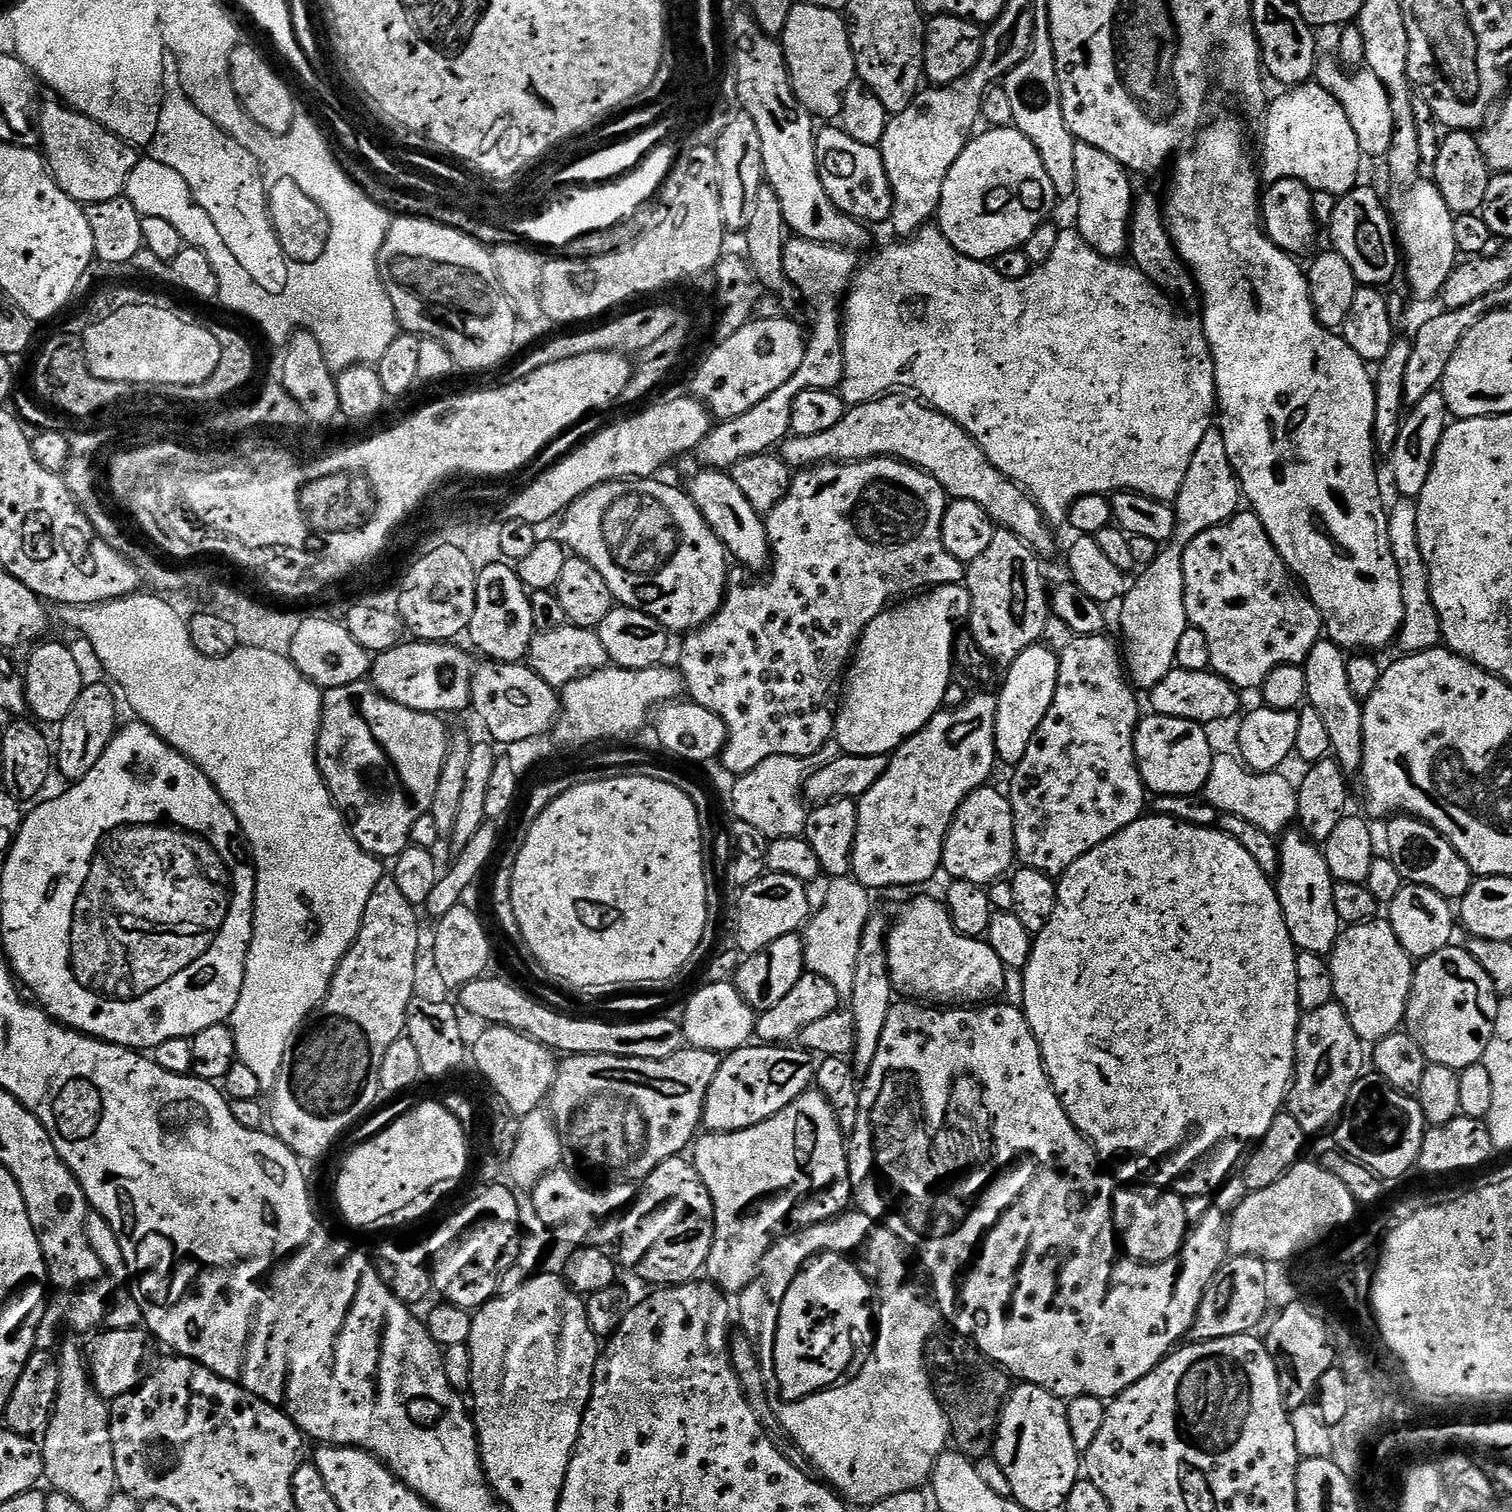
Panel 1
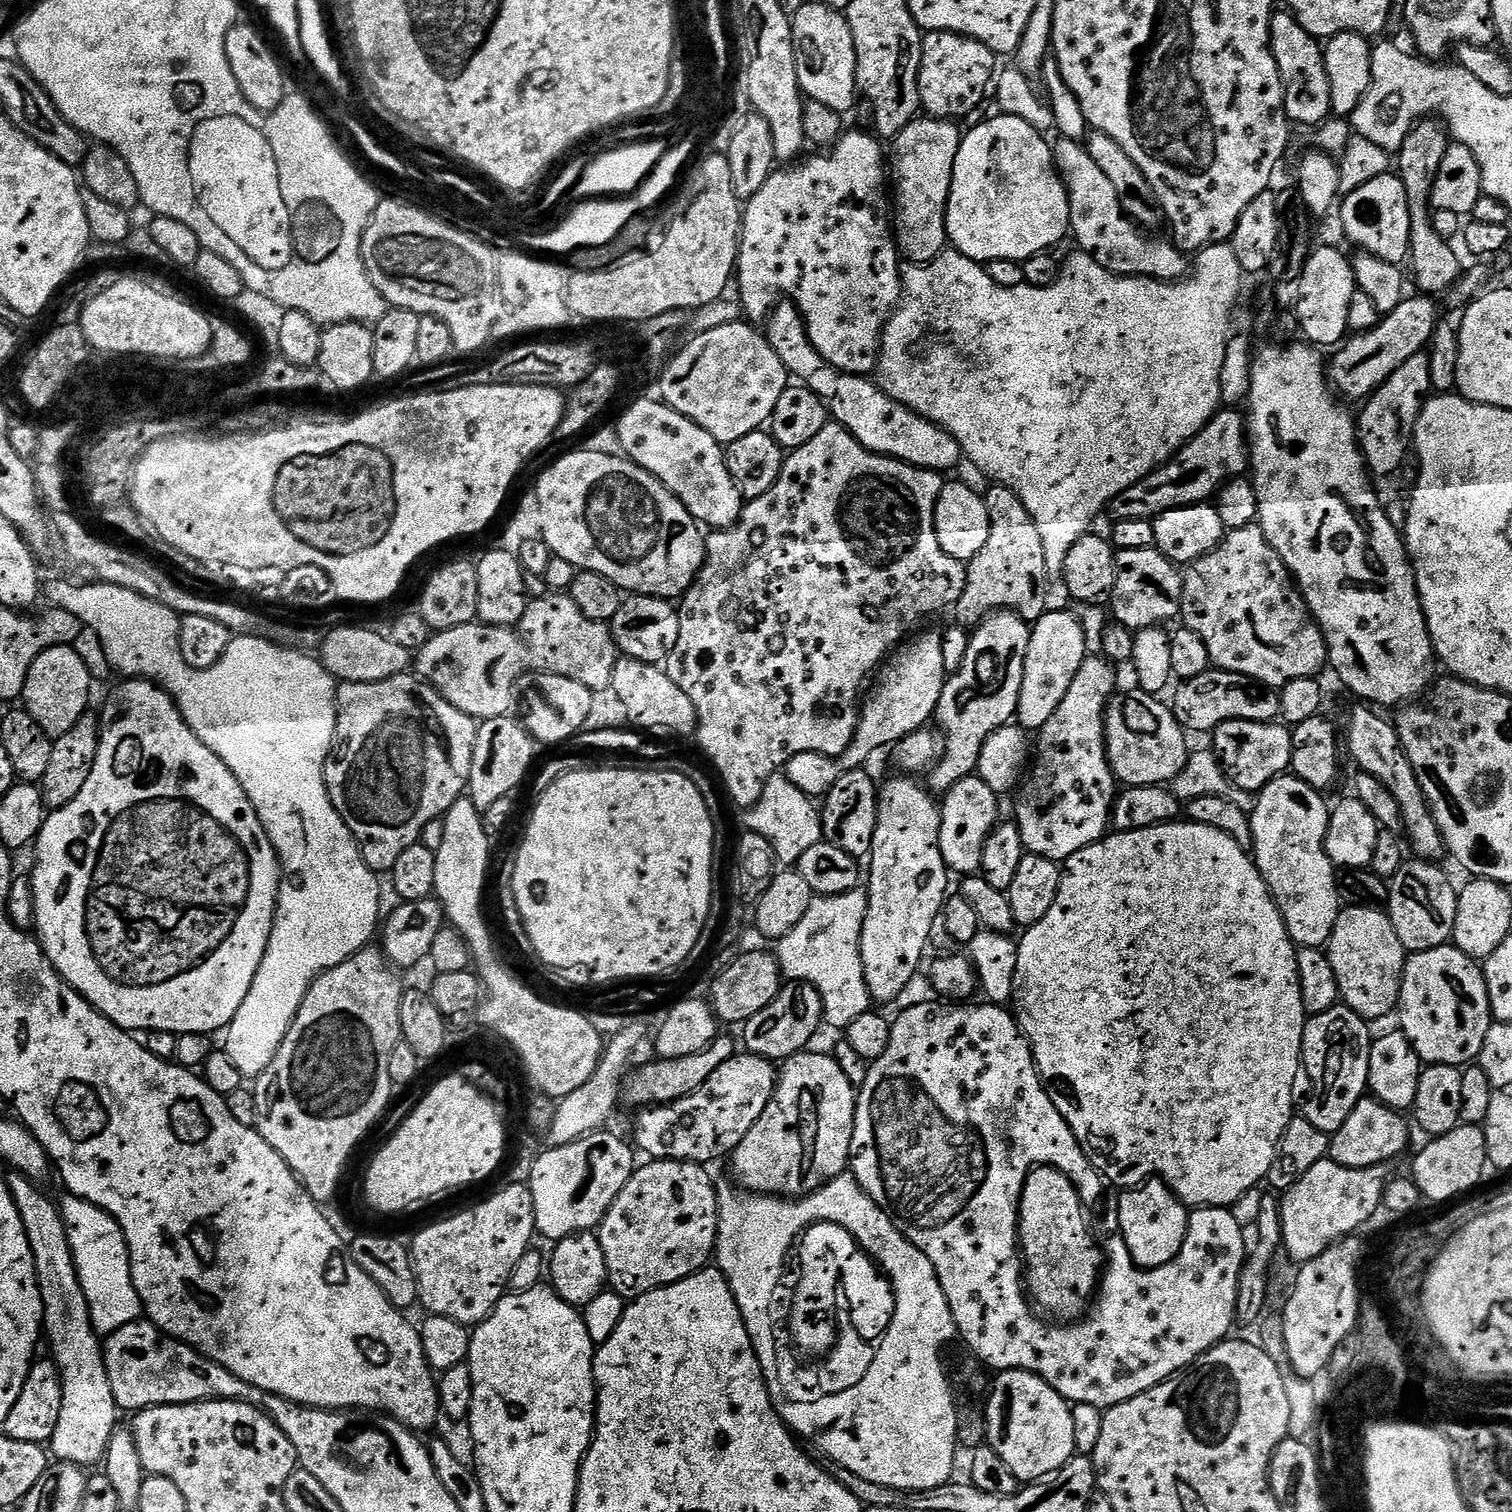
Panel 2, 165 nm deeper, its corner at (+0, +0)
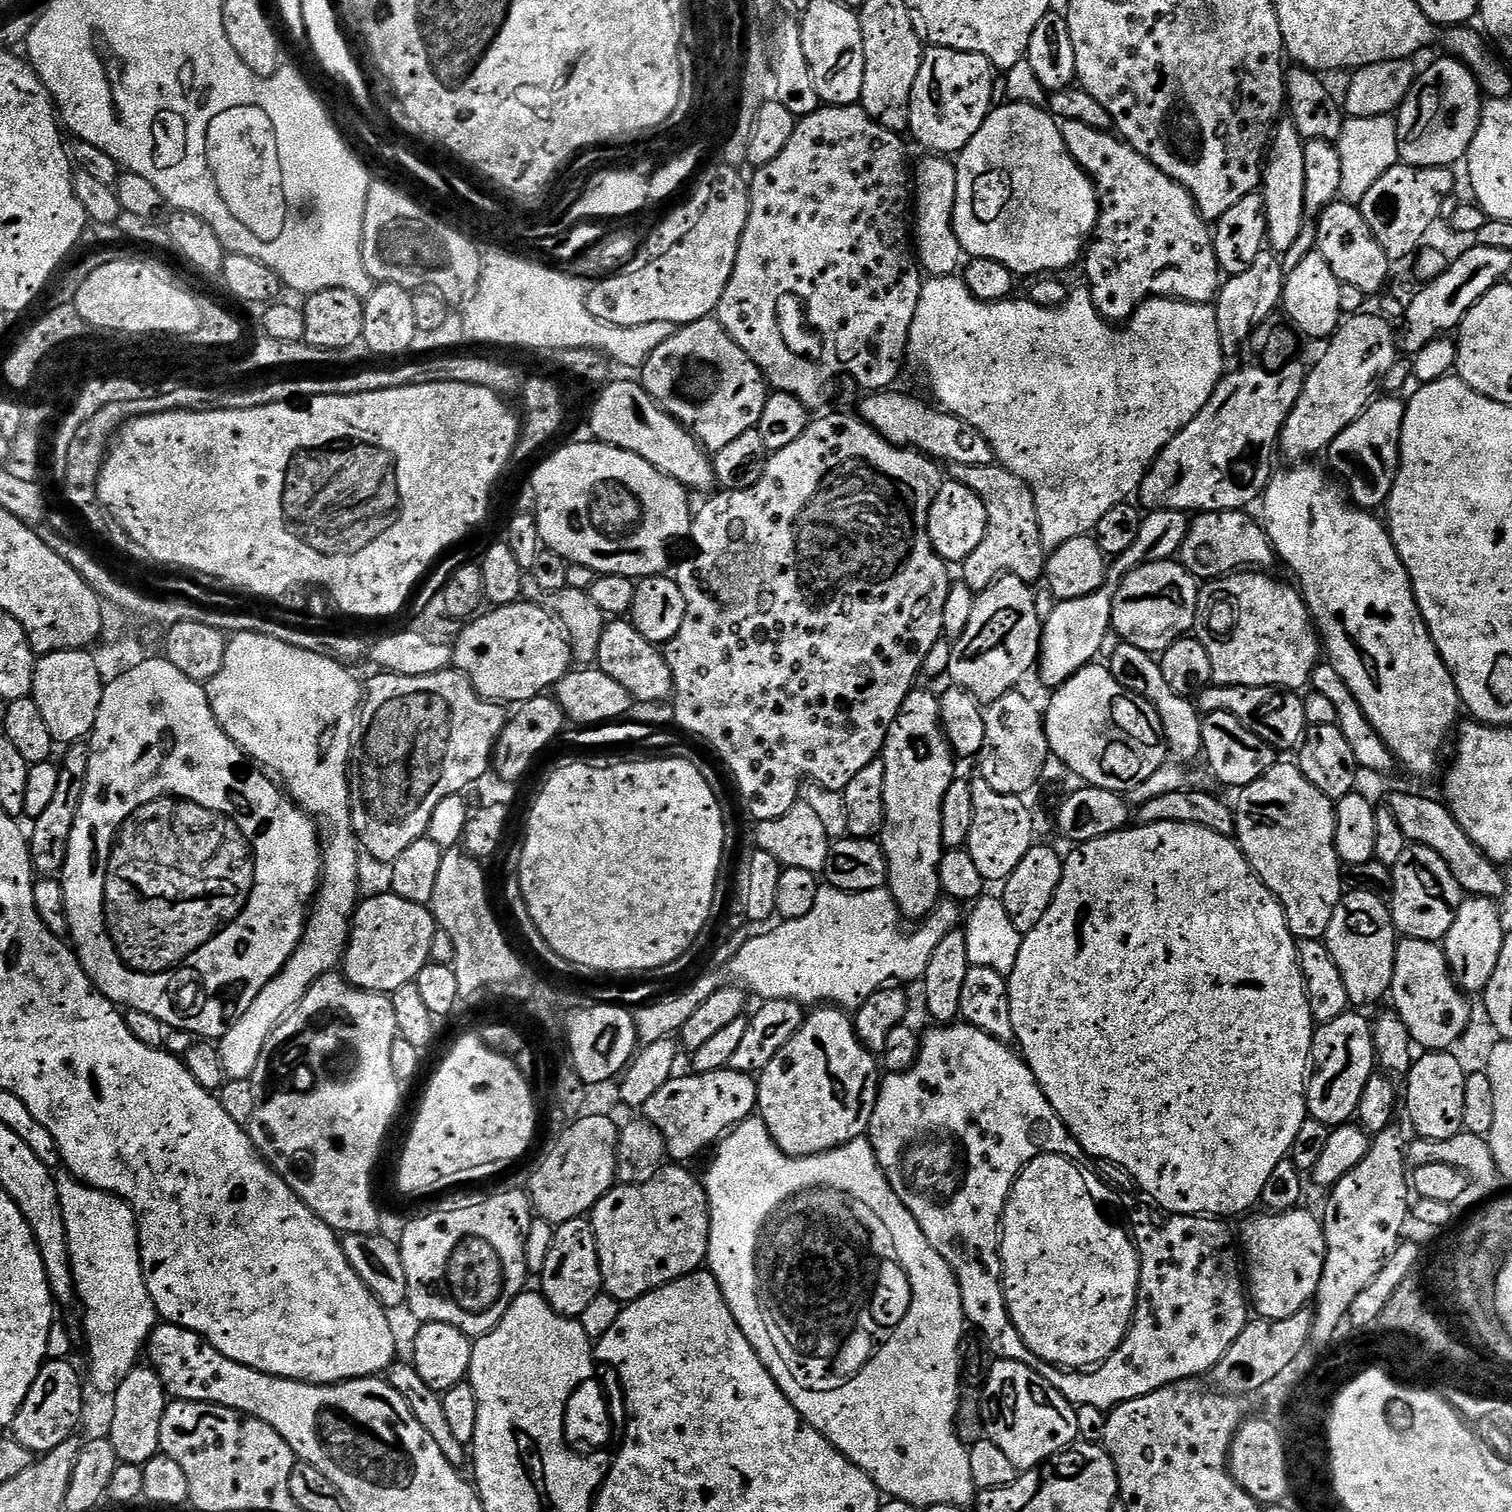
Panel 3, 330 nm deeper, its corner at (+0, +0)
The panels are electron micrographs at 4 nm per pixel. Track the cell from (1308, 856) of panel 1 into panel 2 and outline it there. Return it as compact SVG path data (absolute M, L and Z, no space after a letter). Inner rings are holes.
M1285 774L1274 777L1265 788L1260 789L1254 810L1250 813L1251 855L1262 878L1268 883L1272 897L1276 899L1276 905L1282 914L1292 943L1300 948L1324 948L1334 934L1334 922L1338 922L1342 911L1342 901L1336 885L1338 869L1324 849L1330 815L1330 804L1324 799L1321 793L1306 782L1302 782L1297 776Z

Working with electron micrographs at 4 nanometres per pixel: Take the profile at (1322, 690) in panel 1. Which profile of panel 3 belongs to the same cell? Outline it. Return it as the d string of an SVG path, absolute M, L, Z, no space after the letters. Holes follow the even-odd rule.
M1392 792L1386 800L1386 806L1397 819L1402 834L1406 834L1412 844L1421 844L1434 850L1438 858L1442 858L1442 862L1450 866L1461 892L1468 896L1500 898L1504 892L1504 876L1500 873L1503 871L1488 860L1486 854L1482 854L1478 846L1474 846L1474 842L1470 842L1466 830L1458 826L1448 805L1436 800L1431 800L1428 796L1407 796L1404 792Z

